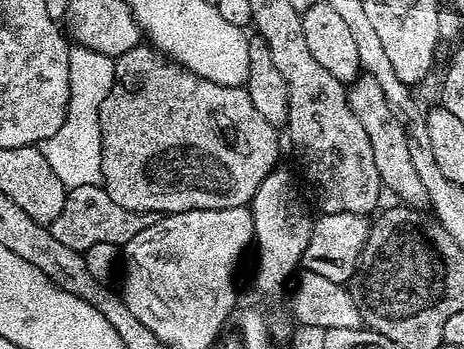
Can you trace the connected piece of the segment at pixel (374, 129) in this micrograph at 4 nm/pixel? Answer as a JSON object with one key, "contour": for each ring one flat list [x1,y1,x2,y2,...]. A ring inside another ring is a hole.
{"contour":[[368,73,354,79,348,90,350,108,356,120,364,126,368,136,368,144,372,146,372,160,376,160,376,172,380,172,380,180,387,191,395,194,402,204,425,203,428,198,428,182,422,179,422,170,412,164,412,145,408,130,402,127,403,119,395,114,394,109,386,103,386,97,380,92,380,84]]}

